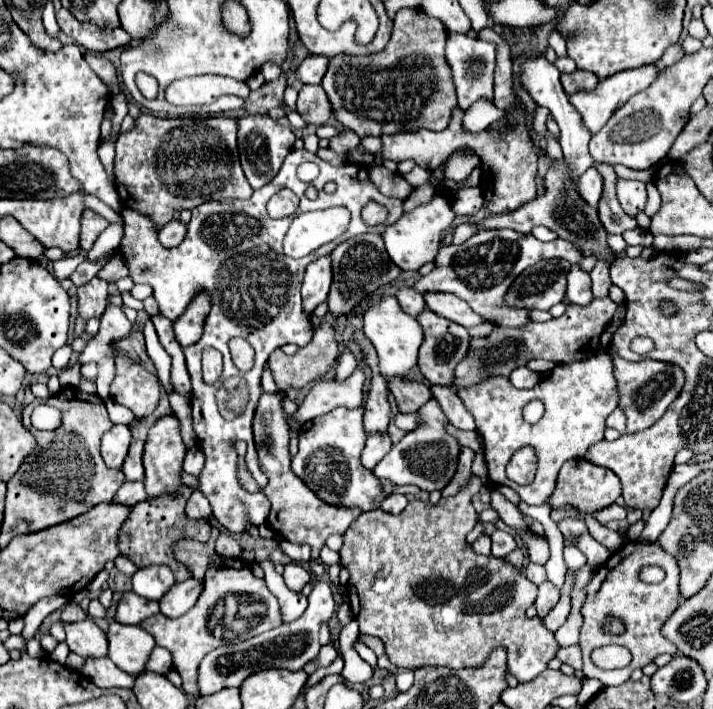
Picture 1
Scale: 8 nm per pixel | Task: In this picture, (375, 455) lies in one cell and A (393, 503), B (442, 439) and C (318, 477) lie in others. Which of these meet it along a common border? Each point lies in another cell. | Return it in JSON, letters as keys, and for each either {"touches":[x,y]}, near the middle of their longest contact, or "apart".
{"A":"apart","B":{"touches":[382,457]},"C":{"touches":[361,460]}}

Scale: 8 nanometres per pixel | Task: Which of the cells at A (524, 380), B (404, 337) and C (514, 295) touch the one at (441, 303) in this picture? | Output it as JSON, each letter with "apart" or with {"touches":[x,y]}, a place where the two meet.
{"A":"apart","B":"apart","C":"apart"}

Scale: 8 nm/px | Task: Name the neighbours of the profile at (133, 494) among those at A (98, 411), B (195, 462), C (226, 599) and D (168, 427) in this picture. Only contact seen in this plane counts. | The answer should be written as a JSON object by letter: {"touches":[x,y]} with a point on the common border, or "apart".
{"A":{"touches":[118,489]},"B":"apart","C":"apart","D":{"touches":[145,489]}}

